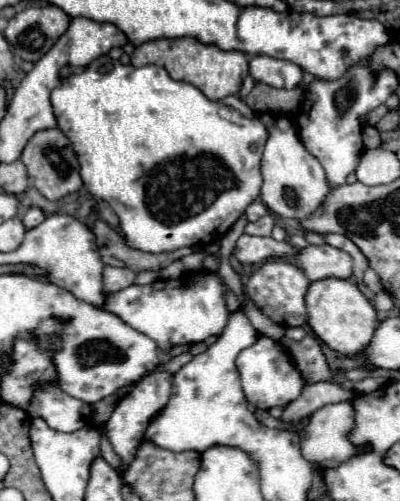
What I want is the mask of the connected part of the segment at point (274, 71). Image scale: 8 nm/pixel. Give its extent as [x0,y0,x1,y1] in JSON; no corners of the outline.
[249,56,303,88]

